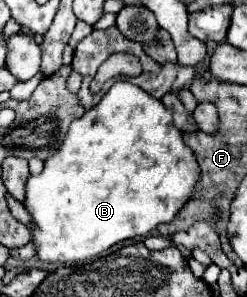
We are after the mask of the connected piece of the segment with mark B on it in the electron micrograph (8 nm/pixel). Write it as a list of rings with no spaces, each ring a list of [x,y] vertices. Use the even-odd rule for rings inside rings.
[[[116,81],[110,91],[102,97],[102,101],[98,103],[98,107],[86,111],[80,119],[72,121],[72,127],[68,129],[68,135],[64,137],[64,145],[58,147],[58,151],[46,159],[44,163],[44,171],[40,175],[30,175],[28,183],[26,183],[26,209],[28,213],[34,217],[34,229],[32,229],[32,239],[38,247],[38,259],[46,261],[46,263],[54,263],[54,265],[78,265],[82,261],[92,261],[96,259],[100,253],[104,253],[106,249],[110,249],[112,245],[124,241],[124,239],[138,239],[138,237],[146,237],[152,229],[156,229],[162,223],[170,223],[180,209],[188,203],[188,199],[194,193],[194,187],[200,181],[200,167],[196,163],[196,157],[192,153],[190,147],[186,147],[184,139],[182,139],[182,131],[174,129],[172,123],[172,113],[162,105],[160,99],[152,99],[152,95],[148,95],[146,91],[140,91],[140,87],[132,85],[132,83],[124,83],[124,81]]]

